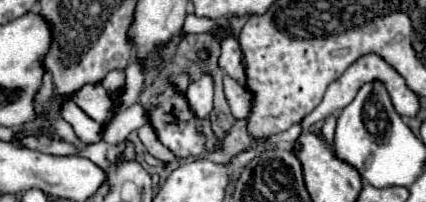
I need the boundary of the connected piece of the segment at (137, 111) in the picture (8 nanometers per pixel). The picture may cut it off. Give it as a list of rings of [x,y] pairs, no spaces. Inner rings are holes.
[[[134,103],[132,107],[116,113],[108,125],[106,125],[106,131],[104,131],[104,141],[112,143],[112,145],[120,145],[134,129],[142,127],[148,123],[148,115],[146,115],[146,109],[138,103]]]

